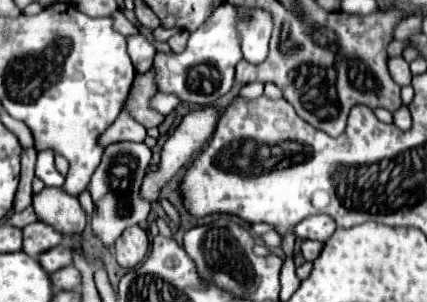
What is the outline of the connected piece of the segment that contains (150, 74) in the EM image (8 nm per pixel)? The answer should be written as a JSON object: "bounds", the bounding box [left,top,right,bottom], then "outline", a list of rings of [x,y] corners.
{"bounds":[122,67,164,129],"outline":[[[154,67],[148,69],[146,73],[136,73],[134,85],[130,89],[130,97],[126,99],[126,105],[122,107],[122,111],[126,111],[146,129],[158,127],[164,121],[164,115],[150,107],[150,101],[156,93],[158,89],[154,89]]]}

